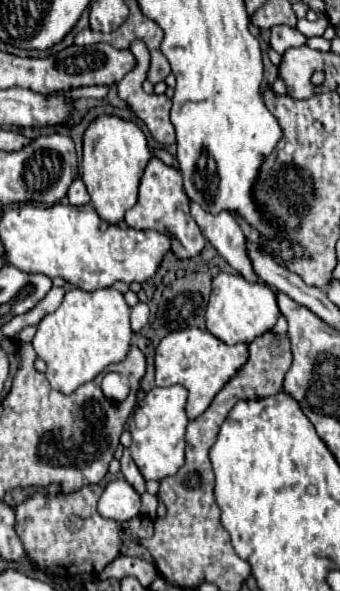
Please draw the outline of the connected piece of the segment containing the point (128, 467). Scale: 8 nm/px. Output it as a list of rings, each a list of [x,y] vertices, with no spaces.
[[[124,448],[124,454],[122,454],[122,458],[120,458],[120,464],[122,464],[122,476],[134,486],[134,490],[138,492],[138,494],[144,494],[146,492],[146,480],[144,480],[144,476],[140,474],[140,470],[138,470],[138,466],[134,464],[134,460],[130,458],[130,450],[128,448]]]

